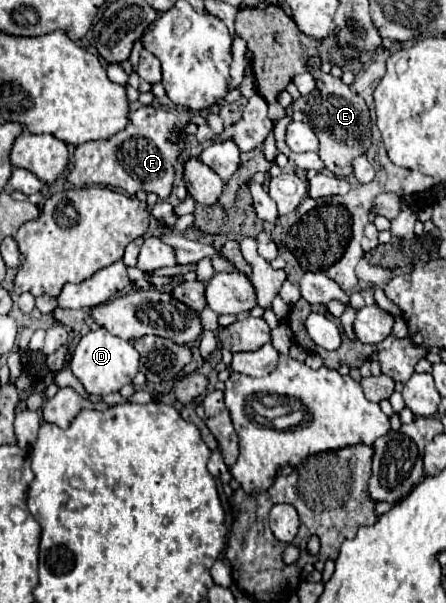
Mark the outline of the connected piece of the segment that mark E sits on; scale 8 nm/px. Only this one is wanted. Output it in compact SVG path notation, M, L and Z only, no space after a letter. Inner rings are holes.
M317 73L319 79L325 81L323 89L317 89L307 97L305 105L305 115L307 123L319 137L319 157L325 163L325 167L335 173L337 177L349 177L353 173L353 159L363 155L369 145L371 145L371 117L369 117L369 107L365 101L349 87L345 85L339 77L327 75L327 73Z

